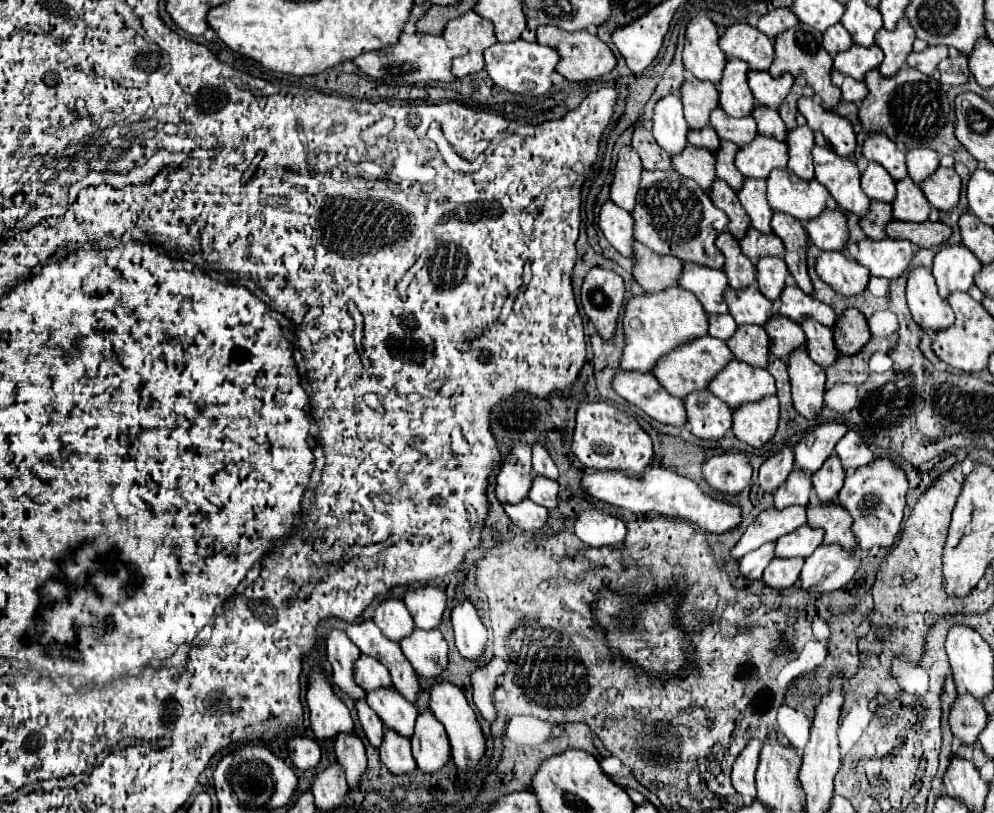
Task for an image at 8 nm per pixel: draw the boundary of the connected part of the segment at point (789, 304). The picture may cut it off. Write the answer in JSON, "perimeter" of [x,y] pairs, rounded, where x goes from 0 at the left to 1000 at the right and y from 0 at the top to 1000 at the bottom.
{"perimeter":[[[791,352],[787,357],[785,371],[787,371],[785,386],[803,396],[803,399],[809,391],[815,391],[815,394],[821,394],[833,403],[839,401],[839,394],[841,394],[839,381],[835,376],[831,376],[829,371],[823,371],[815,362],[809,362],[807,357],[803,357],[803,352]]]}

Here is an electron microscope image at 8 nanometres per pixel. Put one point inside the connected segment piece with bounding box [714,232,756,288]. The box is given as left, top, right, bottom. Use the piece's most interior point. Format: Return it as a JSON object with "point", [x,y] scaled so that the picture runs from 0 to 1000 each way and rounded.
{"point":[744,335]}

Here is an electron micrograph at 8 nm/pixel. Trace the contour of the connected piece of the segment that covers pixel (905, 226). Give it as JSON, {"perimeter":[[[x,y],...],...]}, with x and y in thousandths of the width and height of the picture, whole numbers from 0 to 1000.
{"perimeter":[[[897,271],[891,276],[891,290],[893,293],[905,293],[913,295],[926,305],[936,305],[952,298],[956,293],[958,283],[948,273],[907,273]]]}

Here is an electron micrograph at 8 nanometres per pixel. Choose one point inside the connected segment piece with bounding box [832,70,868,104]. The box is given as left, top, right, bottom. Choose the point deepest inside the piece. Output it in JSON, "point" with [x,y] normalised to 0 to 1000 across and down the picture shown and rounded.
{"point":[857,112]}

